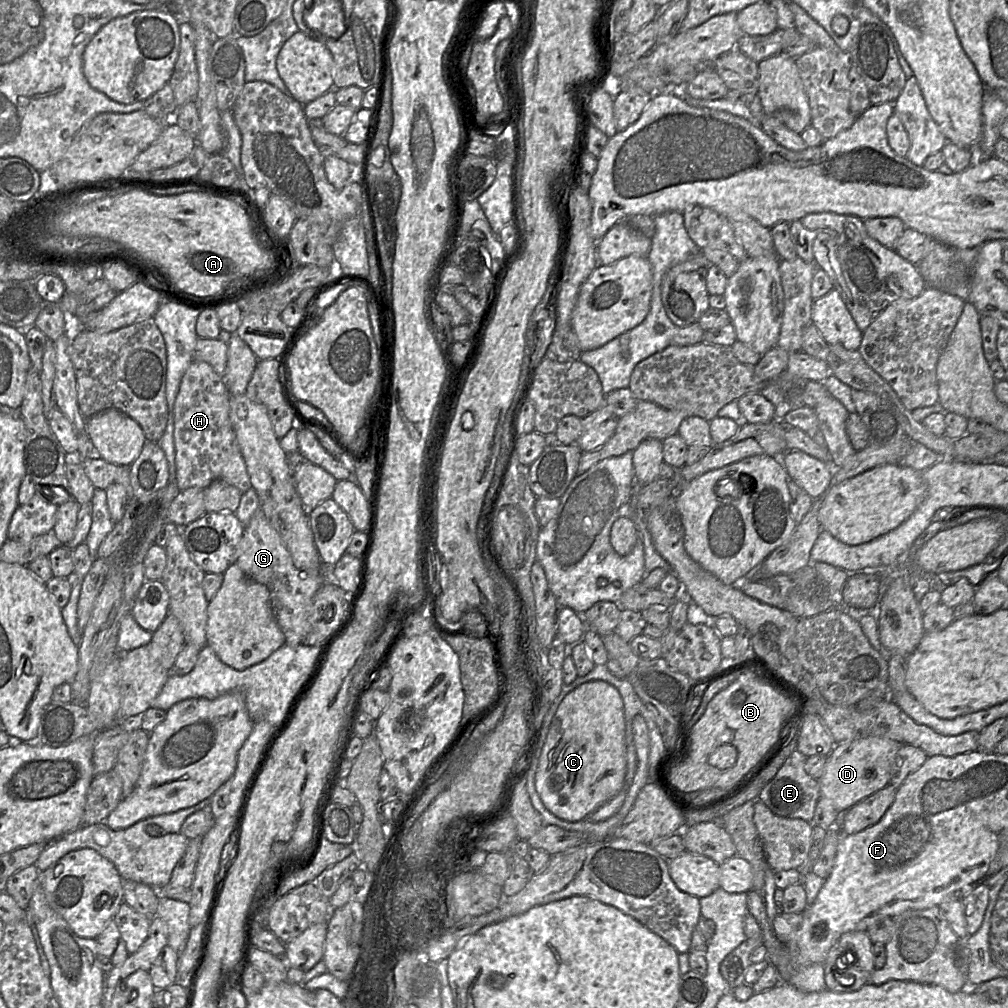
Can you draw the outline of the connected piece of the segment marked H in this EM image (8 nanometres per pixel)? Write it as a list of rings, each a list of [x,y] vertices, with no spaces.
[[[191,362],[174,404],[176,483],[180,491],[192,487],[204,489],[215,480],[223,480],[242,493],[252,488],[230,420],[230,396],[223,377],[210,364]]]

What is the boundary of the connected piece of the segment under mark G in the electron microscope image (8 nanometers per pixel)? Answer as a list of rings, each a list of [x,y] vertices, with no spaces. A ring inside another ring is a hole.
[[[260,507],[244,528],[235,564],[249,578],[268,588],[273,613],[285,636],[285,644],[299,645],[309,632],[309,606],[313,596],[323,583],[323,574],[322,576],[312,576],[294,565],[291,554]]]

